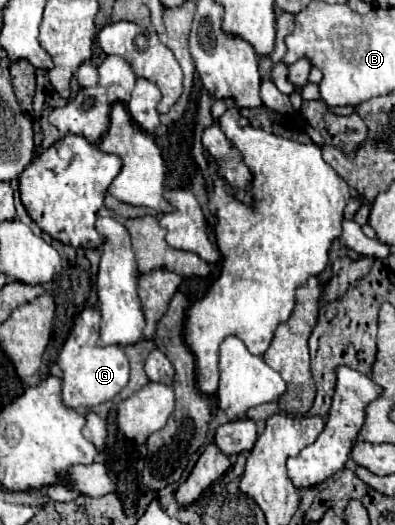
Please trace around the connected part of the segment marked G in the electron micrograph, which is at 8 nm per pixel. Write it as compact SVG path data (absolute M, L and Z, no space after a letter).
M86 308L78 314L74 328L58 356L58 364L64 372L62 376L62 400L68 408L92 408L106 400L112 400L126 384L130 376L128 358L124 356L120 346L98 346L98 330L100 330L100 312L94 308Z

